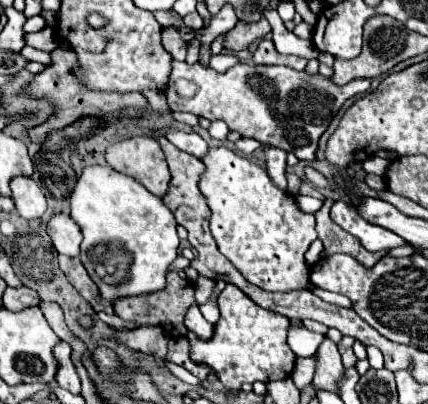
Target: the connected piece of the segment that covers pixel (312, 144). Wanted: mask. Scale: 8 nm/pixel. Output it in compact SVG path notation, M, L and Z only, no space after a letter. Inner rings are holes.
M174 61L172 63L172 73L170 73L170 83L166 89L166 99L172 111L188 111L202 115L210 121L224 121L232 131L238 131L242 137L252 137L260 143L270 143L274 147L280 147L284 151L294 153L298 159L312 161L318 139L330 125L332 117L338 113L342 103L360 91L366 91L370 87L370 79L356 79L350 81L344 87L336 87L328 77L322 75L306 75L304 71L294 71L284 65L254 65L254 63L238 63L230 67L226 73L218 73L212 67L204 67L200 61L194 65L188 65L186 61ZM180 81L192 83L194 93L178 93L176 87Z

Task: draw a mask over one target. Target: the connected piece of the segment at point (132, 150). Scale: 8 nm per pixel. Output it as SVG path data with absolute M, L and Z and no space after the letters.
M132 137L128 141L110 145L106 149L106 161L112 169L132 175L156 197L164 197L168 193L170 171L156 139Z

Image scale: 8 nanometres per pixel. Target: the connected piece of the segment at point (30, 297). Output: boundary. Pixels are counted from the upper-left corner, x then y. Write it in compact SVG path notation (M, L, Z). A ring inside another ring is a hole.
M8 287L4 291L4 307L8 311L24 311L32 305L40 305L40 295L28 287Z

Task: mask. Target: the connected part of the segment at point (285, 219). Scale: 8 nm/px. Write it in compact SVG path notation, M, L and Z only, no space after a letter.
M224 145L212 147L208 155L202 159L202 163L206 165L206 171L202 173L200 191L204 193L208 207L212 211L210 229L212 229L212 237L218 243L222 255L226 255L250 283L258 285L264 291L310 289L312 287L310 269L304 261L304 253L308 251L310 243L316 239L314 215L306 215L300 209L296 209L292 195L274 187L262 165L256 165L250 159L244 159L232 153L232 149Z

